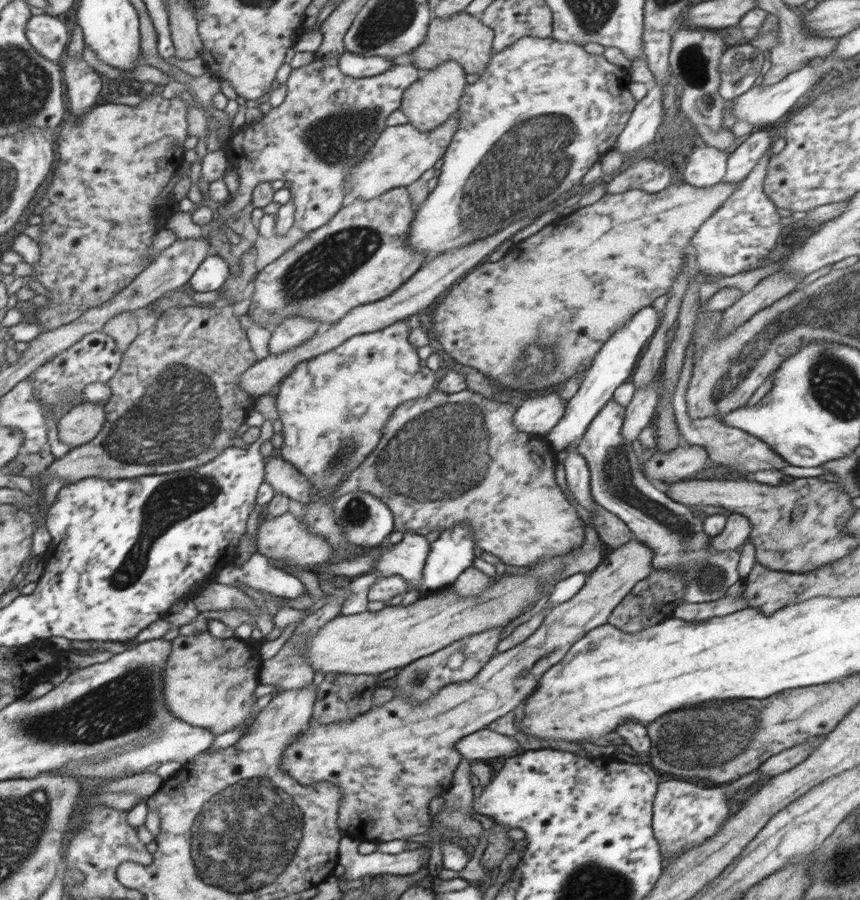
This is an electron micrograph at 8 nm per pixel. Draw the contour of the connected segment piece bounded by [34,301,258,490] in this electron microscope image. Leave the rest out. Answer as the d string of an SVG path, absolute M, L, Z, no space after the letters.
M219 301L209 307L187 306L164 311L156 320L156 323L142 334L138 335L132 344L125 350L121 359L121 366L113 378L110 380L111 397L110 403L106 404L106 423L97 436L87 444L72 449L65 457L55 460L54 464L42 472L42 476L34 478L34 487L44 490L50 479L58 477L64 481L64 486L78 483L90 477L111 479L136 479L147 475L162 475L170 472L180 472L182 470L192 470L202 467L204 464L212 463L222 452L238 446L238 437L243 437L242 428L246 428L246 420L250 420L250 412L254 408L257 397L250 396L241 386L242 376L254 363L257 362L256 355L253 353L246 329L240 326L238 308L230 301Z

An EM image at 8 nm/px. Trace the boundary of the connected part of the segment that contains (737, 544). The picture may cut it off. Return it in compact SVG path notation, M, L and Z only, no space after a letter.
M732 513L727 517L723 532L711 538L709 552L740 550L748 541L750 534L751 522L741 514Z

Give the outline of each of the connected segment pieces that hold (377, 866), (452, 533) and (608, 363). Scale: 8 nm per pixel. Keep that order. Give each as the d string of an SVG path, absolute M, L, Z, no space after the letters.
M343 835L339 842L338 863L344 866L345 873L338 882L348 880L370 879L374 875L409 875L418 872L425 865L428 866L429 858L423 853L422 849L404 850L398 854L385 854L379 850L368 855L358 853L359 841L356 838Z
M466 524L447 528L431 543L422 575L420 592L446 589L474 562L474 534Z
M652 305L645 306L602 345L590 368L585 371L584 380L580 383L576 394L568 401L566 412L564 412L565 416L562 416L562 420L556 423L554 430L550 430L544 435L548 441L548 446L552 447L556 453L562 452L570 445L577 446L579 444L592 420L596 418L604 405L614 398L615 390L621 384L626 383L626 378L632 376L636 362L641 357L640 352L644 350L644 346L648 344L650 337L654 336L660 321L661 314L656 311L656 308Z

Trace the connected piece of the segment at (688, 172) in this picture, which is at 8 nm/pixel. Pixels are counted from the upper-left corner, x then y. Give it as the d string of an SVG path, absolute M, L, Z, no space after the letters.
M696 142L691 145L686 158L684 180L692 186L706 188L722 182L727 169L728 156L715 146Z

